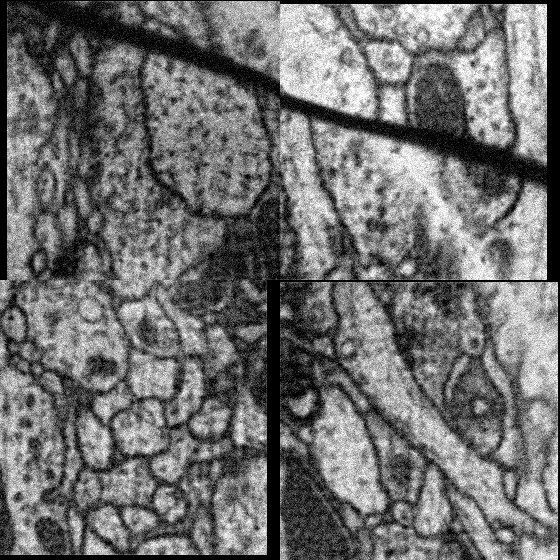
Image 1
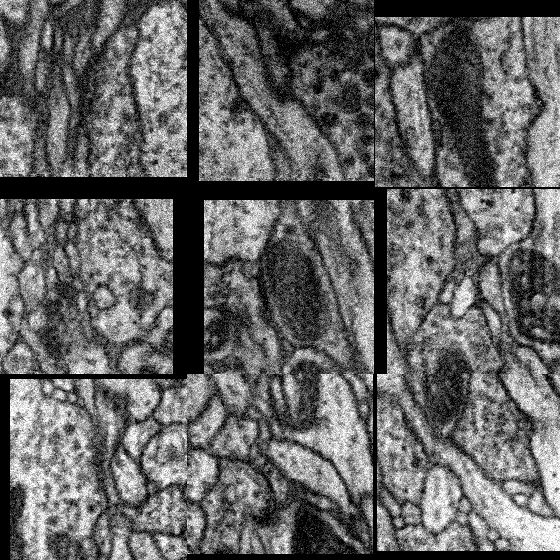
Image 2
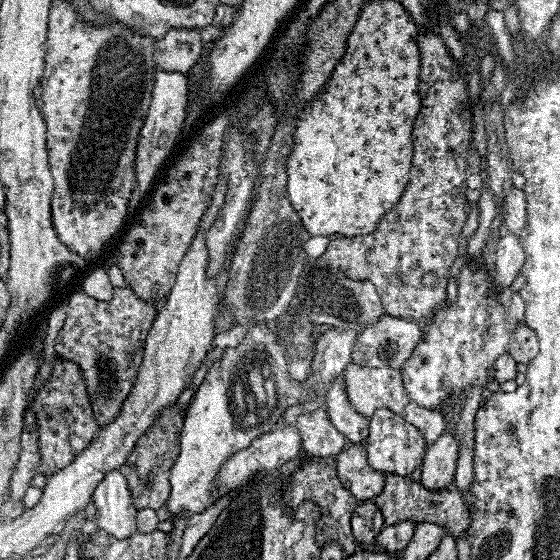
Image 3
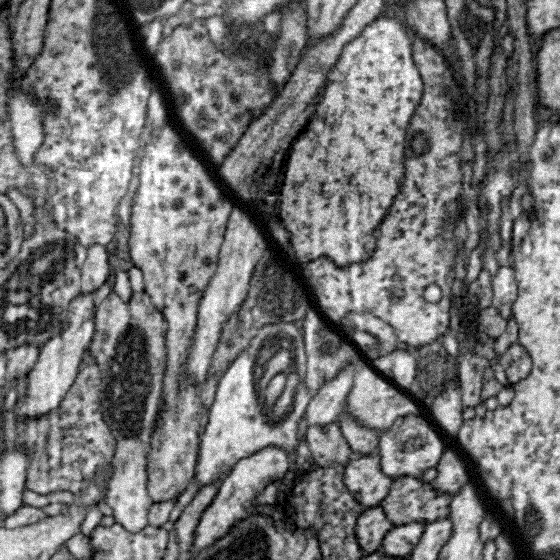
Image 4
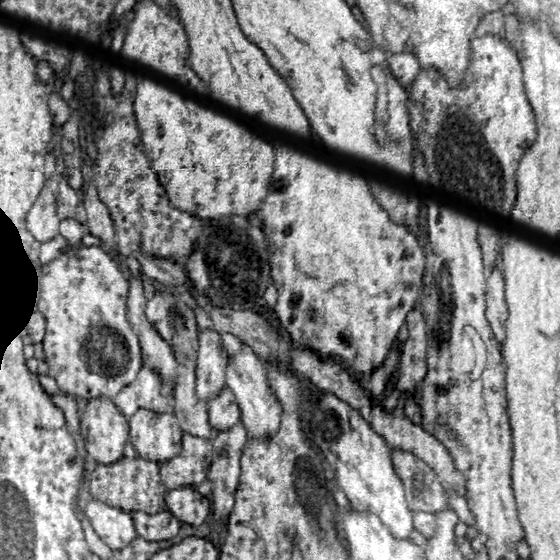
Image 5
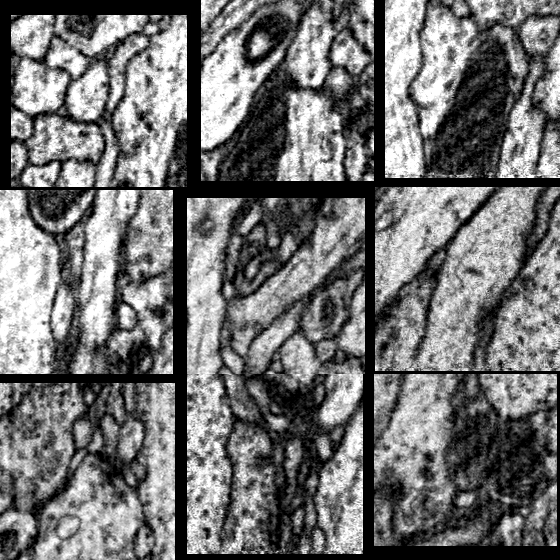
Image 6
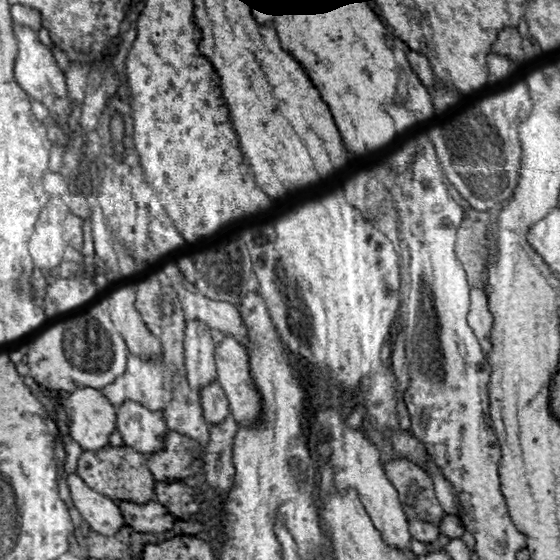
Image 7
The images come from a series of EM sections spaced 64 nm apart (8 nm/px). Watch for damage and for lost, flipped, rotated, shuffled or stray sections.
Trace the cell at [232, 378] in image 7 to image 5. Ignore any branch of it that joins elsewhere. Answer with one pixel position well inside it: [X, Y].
[261, 414]

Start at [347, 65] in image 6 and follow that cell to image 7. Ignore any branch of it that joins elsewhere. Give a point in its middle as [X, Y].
[213, 400]

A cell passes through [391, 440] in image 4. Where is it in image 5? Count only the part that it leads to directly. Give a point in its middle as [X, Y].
[158, 436]

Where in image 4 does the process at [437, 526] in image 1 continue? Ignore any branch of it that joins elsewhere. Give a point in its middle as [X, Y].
[134, 354]

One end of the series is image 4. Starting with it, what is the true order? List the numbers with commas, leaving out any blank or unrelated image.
4, 2, 3, 1, 6, 5, 7

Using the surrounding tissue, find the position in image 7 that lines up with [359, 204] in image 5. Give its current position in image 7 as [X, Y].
[332, 205]

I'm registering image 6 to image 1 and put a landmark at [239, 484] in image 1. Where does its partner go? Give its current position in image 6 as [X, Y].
[315, 125]

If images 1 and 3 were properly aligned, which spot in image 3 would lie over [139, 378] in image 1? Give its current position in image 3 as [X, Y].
[395, 390]

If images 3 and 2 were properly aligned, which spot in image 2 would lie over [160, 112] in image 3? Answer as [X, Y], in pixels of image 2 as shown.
[416, 112]

